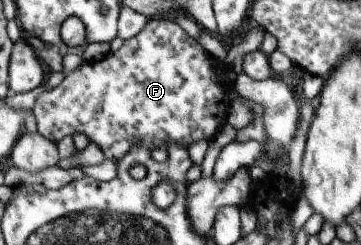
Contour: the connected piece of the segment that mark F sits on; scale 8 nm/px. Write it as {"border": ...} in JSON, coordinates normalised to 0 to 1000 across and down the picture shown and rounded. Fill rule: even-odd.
{"border":[[[438,69],[413,73],[413,94],[402,102],[402,118],[385,135],[377,151],[366,159],[346,163],[343,180],[316,216],[305,216],[294,237],[269,253],[235,253],[227,273],[219,273],[211,290],[188,298],[186,314],[163,355],[141,363],[141,371],[125,371],[108,404],[102,404],[102,424],[91,449],[94,473],[100,478],[100,510],[105,522],[105,543],[119,551],[127,567],[147,576],[152,588],[163,588],[180,559],[191,551],[208,551],[208,543],[227,543],[235,551],[249,580],[263,584],[288,624],[294,649],[307,649],[319,657],[335,657],[357,616],[374,592],[335,592],[338,559],[349,567],[377,563],[391,567],[404,588],[396,600],[413,608],[421,596],[427,608],[440,616],[443,604],[460,608],[468,567],[479,584],[496,584],[507,600],[524,604],[524,592],[546,584],[546,576],[584,571],[601,543],[612,531],[612,518],[632,498],[643,429],[645,429],[645,380],[657,371],[648,359],[651,331],[637,331],[632,318],[634,286],[643,278],[640,245],[623,249],[623,257],[607,257],[590,237],[590,216],[579,216],[579,200],[568,200],[568,184],[557,184],[557,167],[546,167],[540,151],[521,139],[501,102],[485,94],[474,69]]]}

